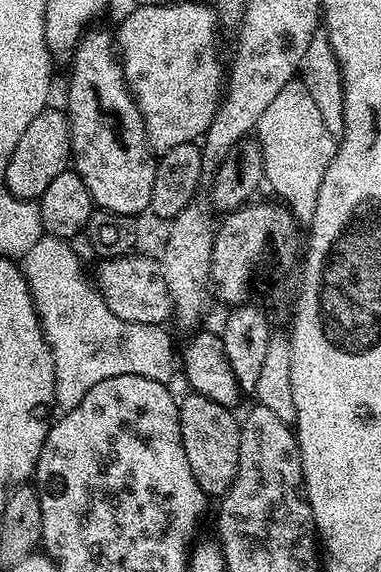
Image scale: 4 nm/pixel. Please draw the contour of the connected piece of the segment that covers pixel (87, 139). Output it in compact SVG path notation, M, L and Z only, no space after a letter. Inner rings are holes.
M87 32L77 42L74 51L74 66L70 69L70 86L66 89L66 105L64 104L70 119L72 168L80 175L80 179L84 179L84 187L88 187L98 209L106 209L110 213L145 214L152 199L156 157L146 135L142 112L127 84L123 62L116 52L115 34Z

